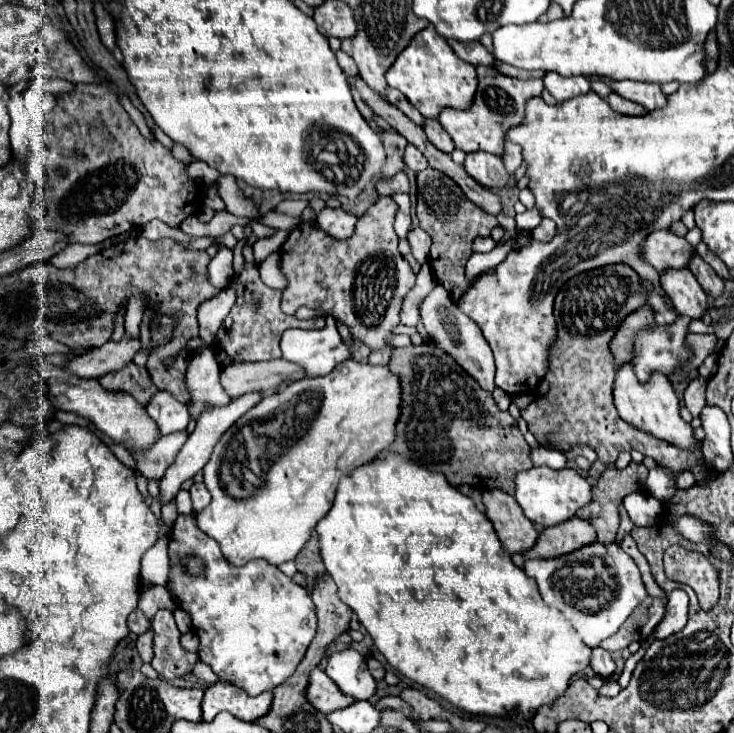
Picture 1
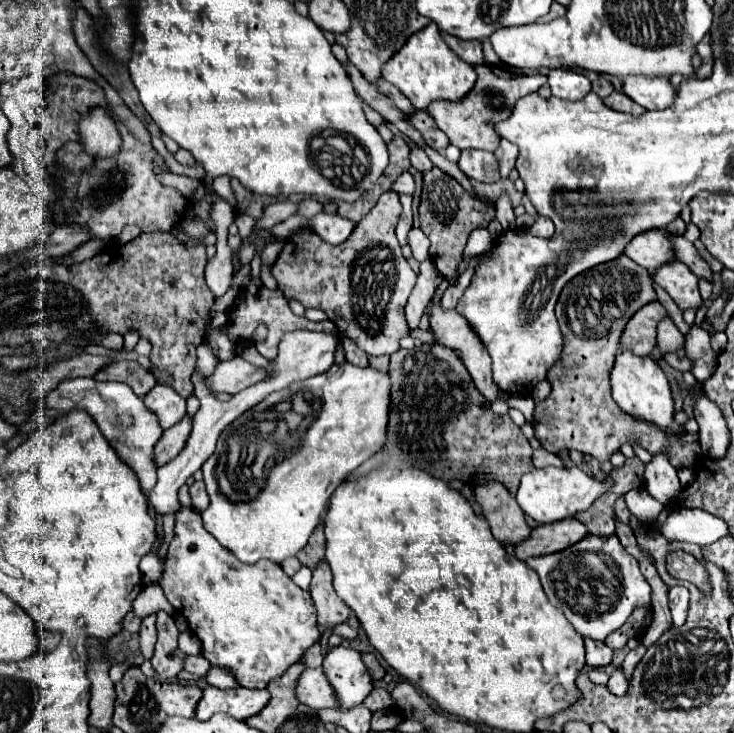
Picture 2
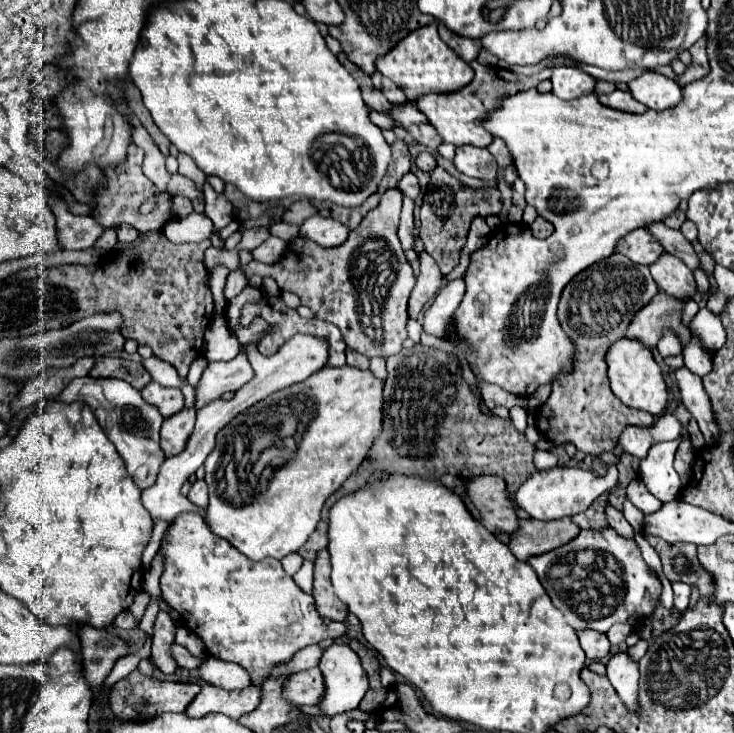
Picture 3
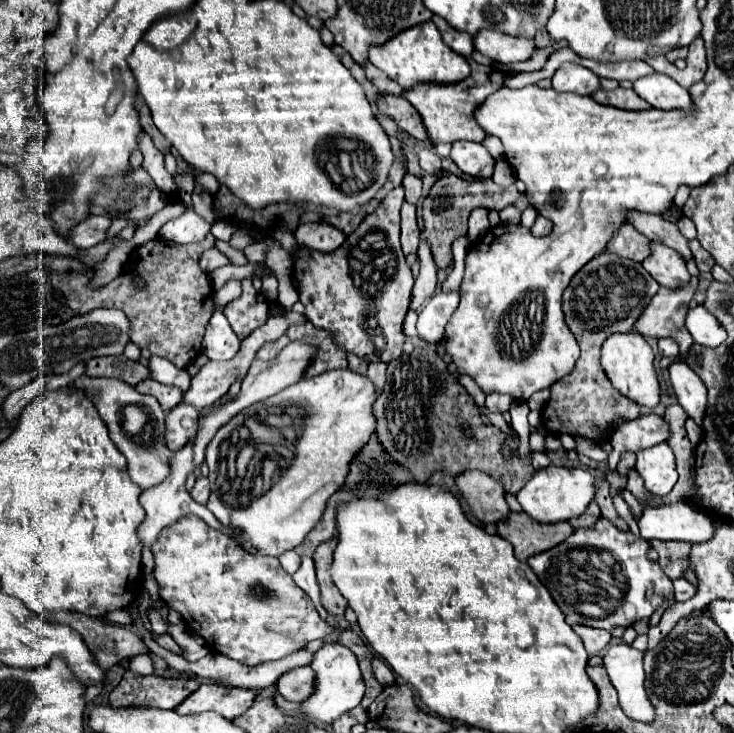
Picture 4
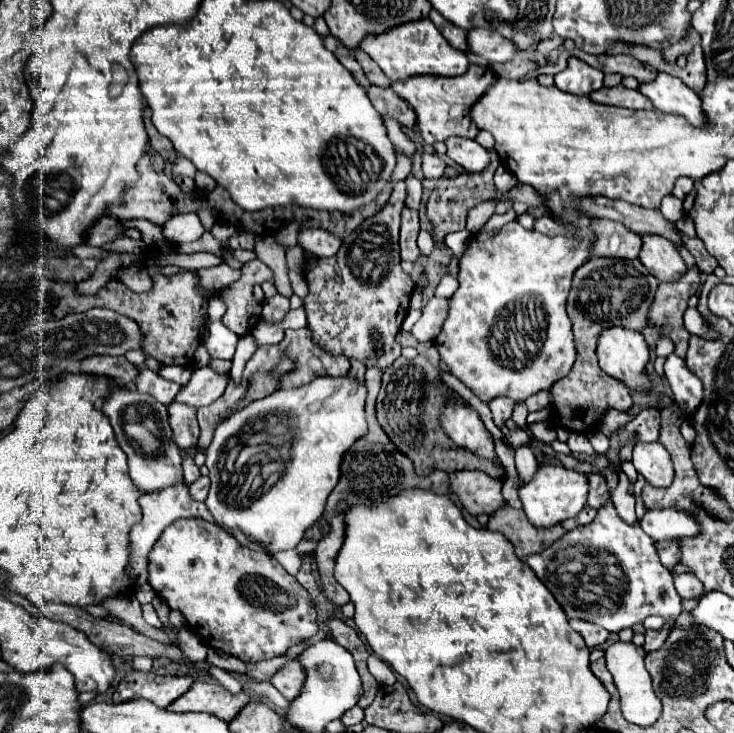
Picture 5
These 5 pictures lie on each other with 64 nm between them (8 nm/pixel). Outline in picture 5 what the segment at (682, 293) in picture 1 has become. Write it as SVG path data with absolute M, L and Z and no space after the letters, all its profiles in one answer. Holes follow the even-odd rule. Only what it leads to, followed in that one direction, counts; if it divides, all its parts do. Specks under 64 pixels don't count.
M642 234L640 238L642 248L638 258L650 274L654 274L660 282L670 282L684 274L686 264L668 238L660 238L658 234Z

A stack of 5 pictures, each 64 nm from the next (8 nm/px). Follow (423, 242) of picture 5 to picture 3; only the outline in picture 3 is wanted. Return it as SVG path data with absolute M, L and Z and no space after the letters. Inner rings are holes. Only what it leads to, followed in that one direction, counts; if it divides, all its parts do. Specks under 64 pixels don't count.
M420 252L420 276L418 276L418 282L412 290L412 296L410 296L410 302L408 302L408 314L418 318L418 314L422 312L424 304L436 296L438 288L440 288L440 282L442 282L442 272L440 268L436 266L436 262L428 256L428 252Z

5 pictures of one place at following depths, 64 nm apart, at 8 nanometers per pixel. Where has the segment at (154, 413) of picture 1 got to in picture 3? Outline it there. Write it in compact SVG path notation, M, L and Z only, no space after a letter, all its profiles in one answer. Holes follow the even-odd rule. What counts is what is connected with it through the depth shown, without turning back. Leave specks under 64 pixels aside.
M154 380L148 386L144 386L140 394L142 394L142 398L146 402L154 404L164 418L168 418L168 416L172 416L172 414L176 414L178 410L184 408L184 396L182 396L182 392L178 388L160 386Z

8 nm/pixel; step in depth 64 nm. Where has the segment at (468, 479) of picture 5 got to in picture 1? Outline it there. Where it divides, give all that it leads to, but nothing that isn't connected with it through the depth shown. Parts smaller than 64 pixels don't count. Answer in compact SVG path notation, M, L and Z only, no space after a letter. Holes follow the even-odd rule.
M494 488L482 492L482 502L498 540L510 554L522 554L536 542L538 532L534 530L534 524L522 514L522 508L514 496Z

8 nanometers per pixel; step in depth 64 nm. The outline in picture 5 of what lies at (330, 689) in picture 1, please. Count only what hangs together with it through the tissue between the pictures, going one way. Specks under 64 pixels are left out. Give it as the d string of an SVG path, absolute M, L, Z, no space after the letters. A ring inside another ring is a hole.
M298 660L286 662L274 676L270 676L270 684L288 700L294 700L300 694L304 682L304 670Z

